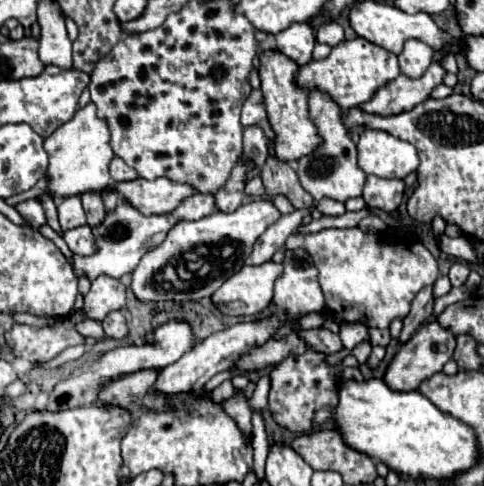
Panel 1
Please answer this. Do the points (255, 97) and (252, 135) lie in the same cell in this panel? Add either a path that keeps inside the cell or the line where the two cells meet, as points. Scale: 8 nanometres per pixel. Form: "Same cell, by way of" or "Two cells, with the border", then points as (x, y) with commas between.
Two cells, with the border (244, 127), (250, 125), (259, 125), (267, 134), (269, 134)

